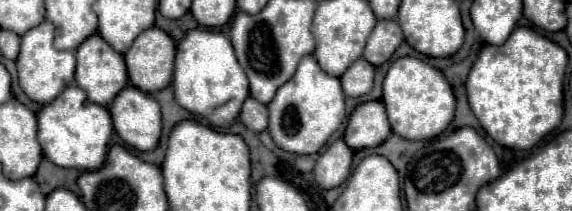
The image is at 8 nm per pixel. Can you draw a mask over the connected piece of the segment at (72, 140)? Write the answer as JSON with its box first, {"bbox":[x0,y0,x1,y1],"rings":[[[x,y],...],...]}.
{"bbox":[38,85,114,171],"rings":[[[76,85],[66,87],[52,103],[44,105],[38,113],[38,141],[42,145],[44,157],[48,157],[52,163],[60,167],[84,171],[100,169],[108,151],[112,131],[114,129],[108,109],[90,103],[86,99],[86,93]]]}

